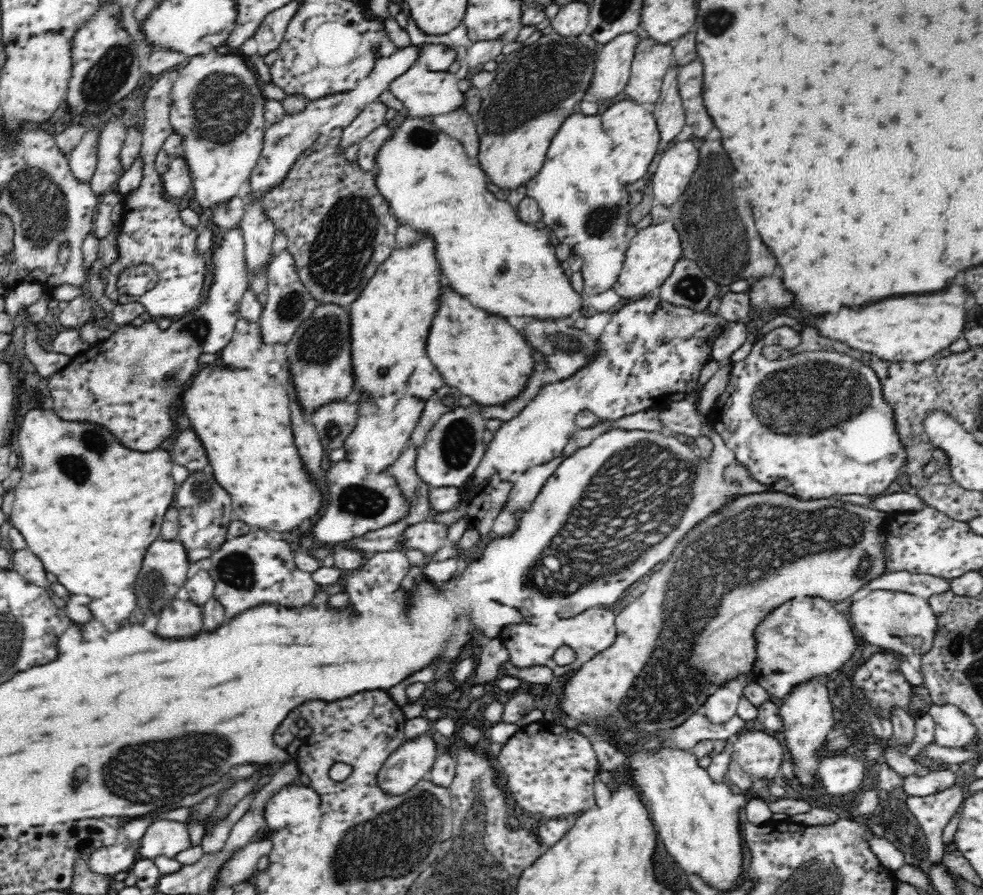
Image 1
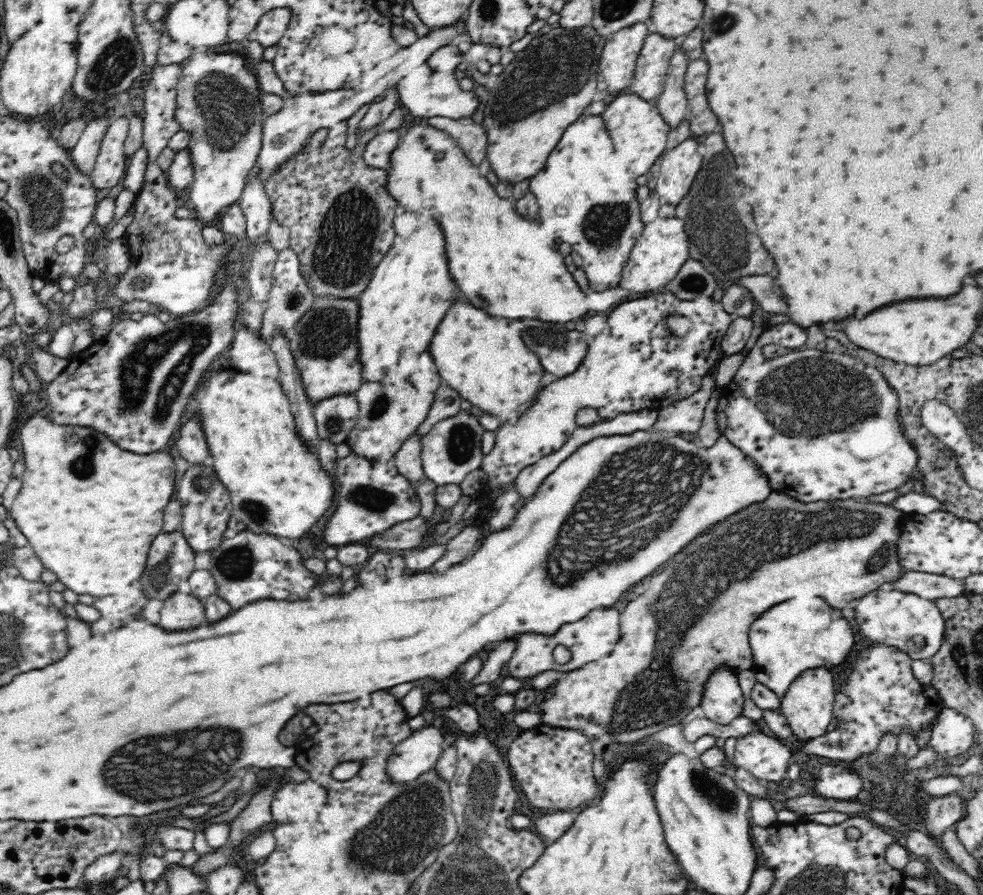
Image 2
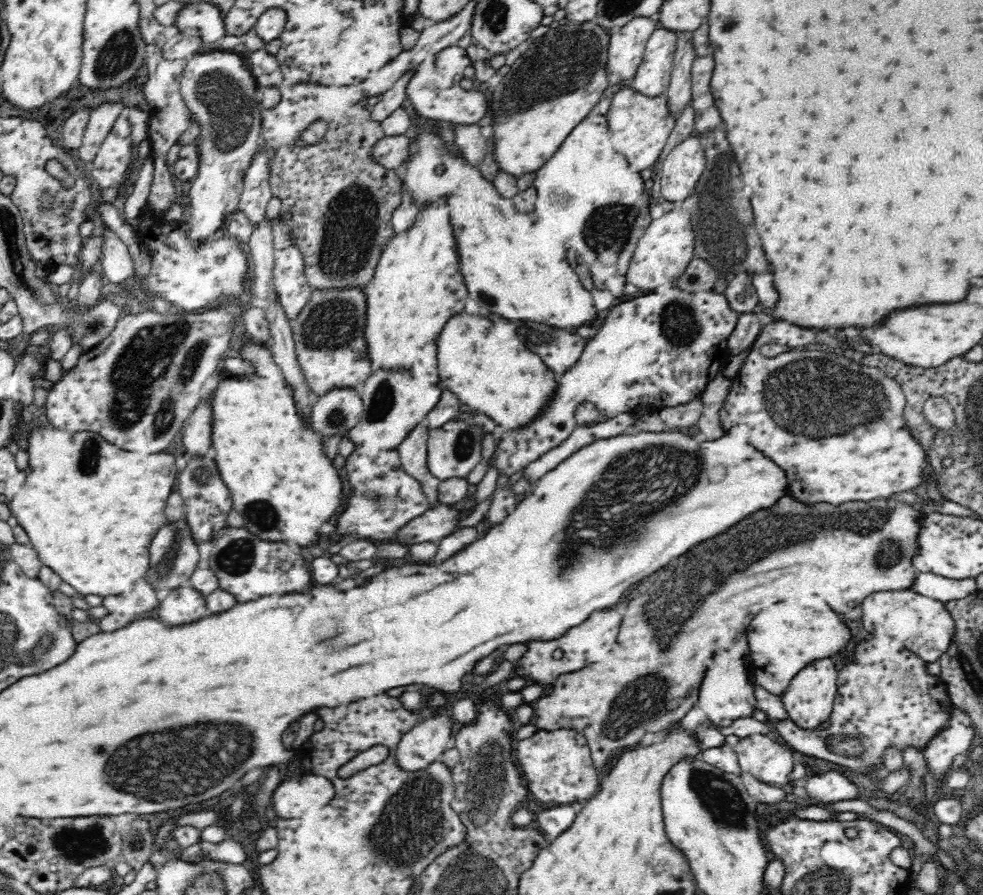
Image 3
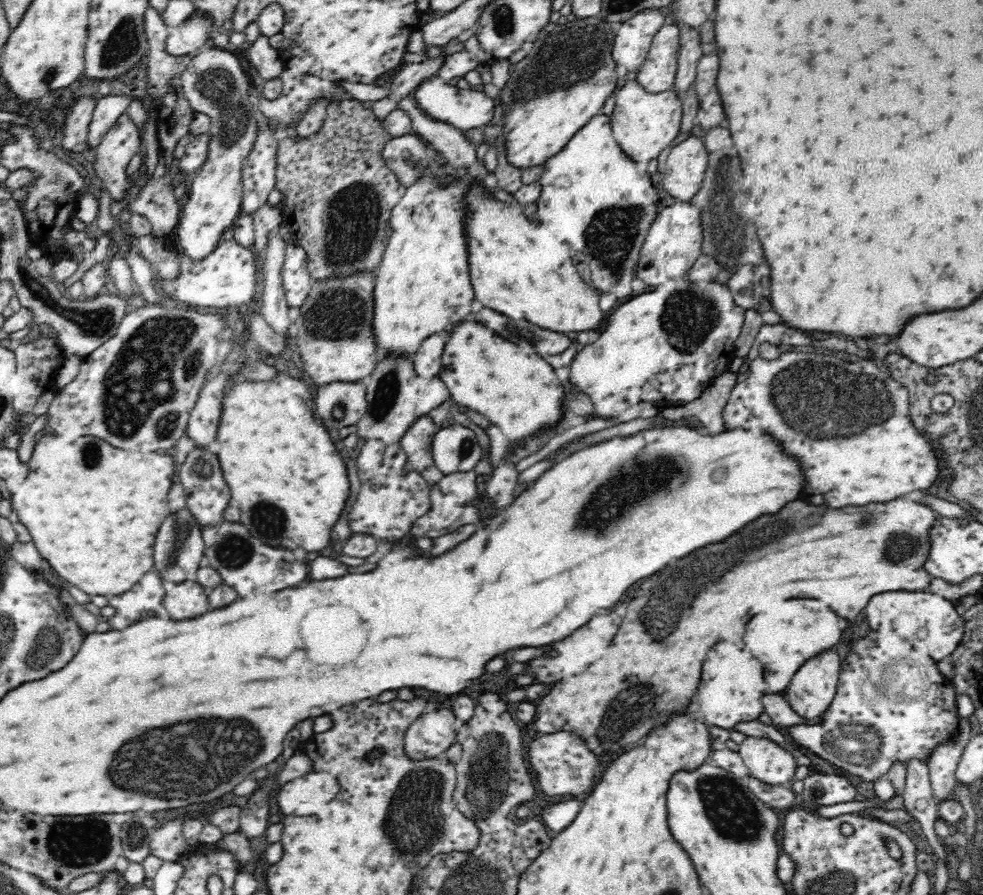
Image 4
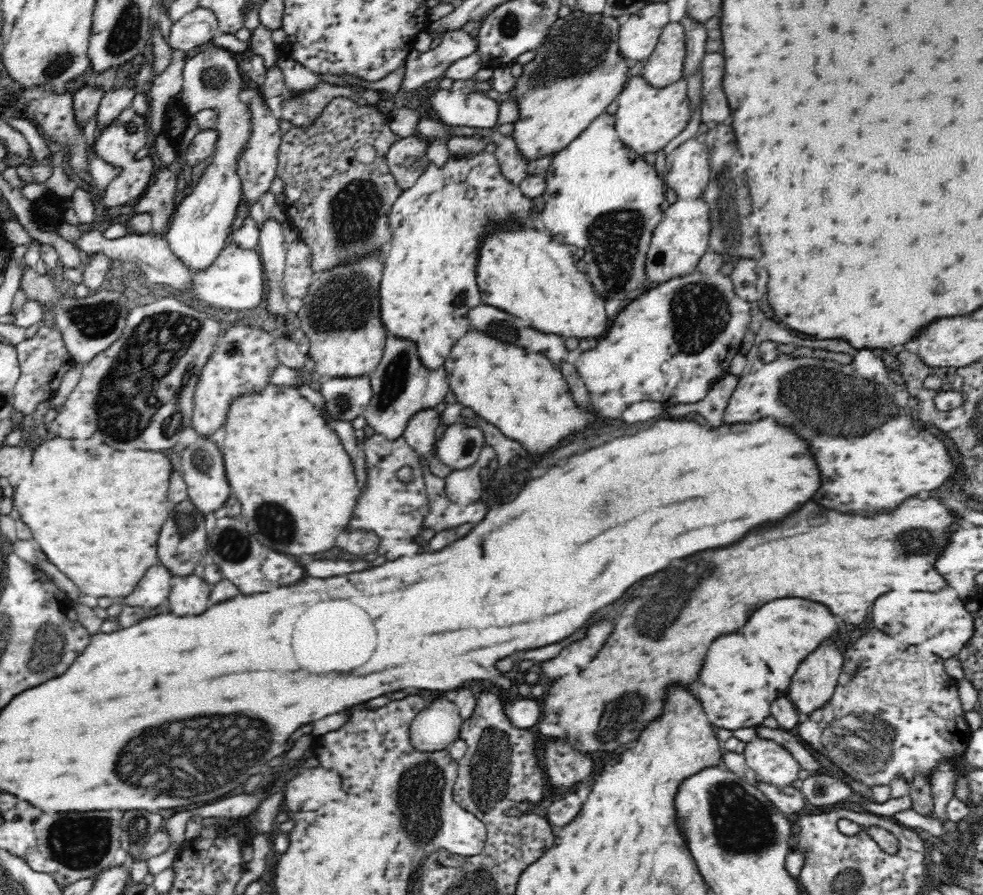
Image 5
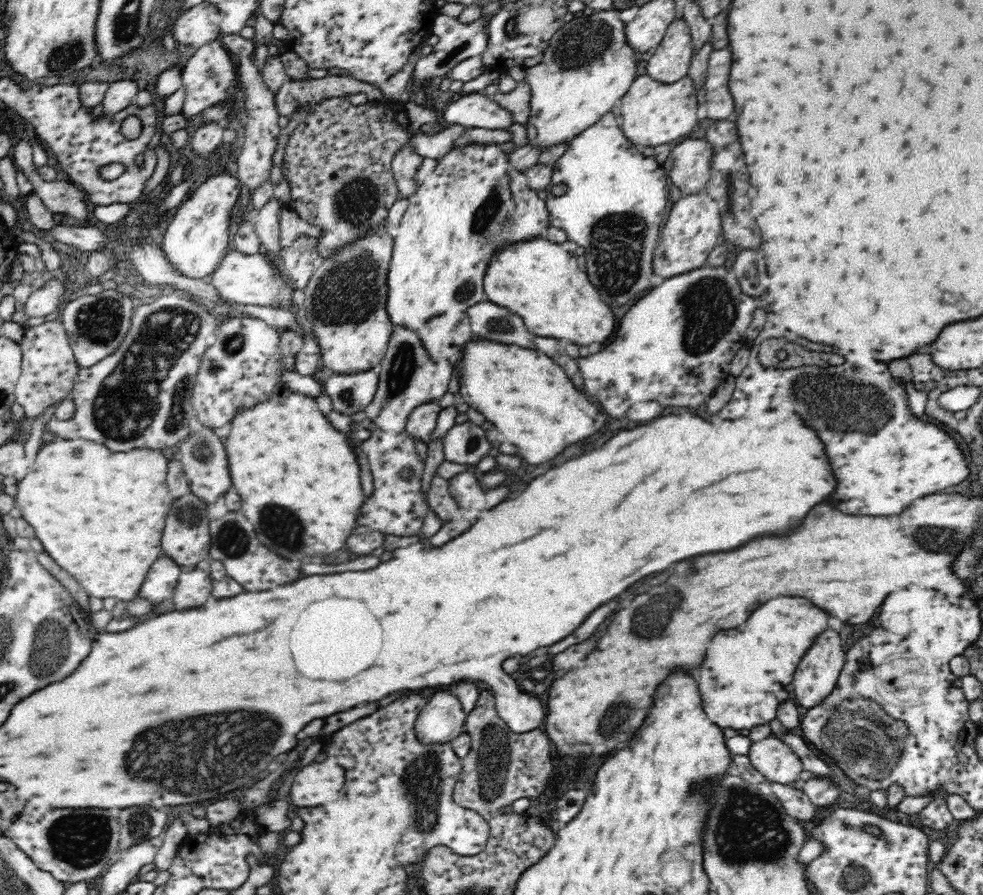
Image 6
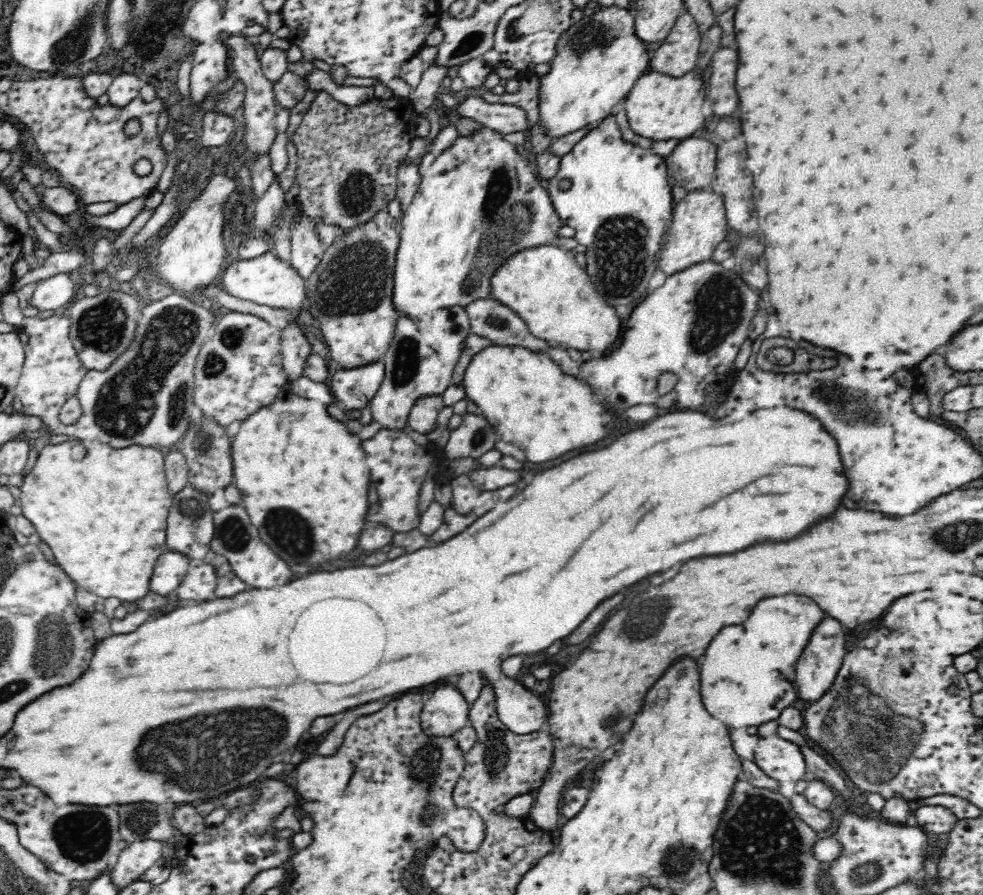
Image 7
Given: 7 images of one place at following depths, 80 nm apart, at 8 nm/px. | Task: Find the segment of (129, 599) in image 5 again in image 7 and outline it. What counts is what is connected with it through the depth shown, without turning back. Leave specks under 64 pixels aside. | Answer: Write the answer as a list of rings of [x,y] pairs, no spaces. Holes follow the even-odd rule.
[[[166,552],[158,558],[154,566],[154,574],[150,578],[150,593],[167,597],[180,586],[186,576],[189,560],[180,552]]]

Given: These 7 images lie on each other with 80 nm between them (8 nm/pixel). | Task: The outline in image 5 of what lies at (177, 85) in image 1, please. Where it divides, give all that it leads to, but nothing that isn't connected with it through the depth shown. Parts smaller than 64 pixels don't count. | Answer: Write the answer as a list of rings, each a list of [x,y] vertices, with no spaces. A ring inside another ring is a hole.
[[[209,42],[205,47],[193,53],[183,68],[183,86],[181,104],[187,114],[196,114],[201,110],[216,111],[216,147],[213,156],[196,184],[185,192],[184,200],[179,202],[164,238],[169,247],[191,270],[204,270],[220,256],[226,246],[232,222],[242,204],[243,186],[238,170],[238,160],[246,150],[246,144],[252,134],[252,113],[247,102],[240,99],[242,91],[249,87],[246,73],[236,58],[228,50],[216,47]]]

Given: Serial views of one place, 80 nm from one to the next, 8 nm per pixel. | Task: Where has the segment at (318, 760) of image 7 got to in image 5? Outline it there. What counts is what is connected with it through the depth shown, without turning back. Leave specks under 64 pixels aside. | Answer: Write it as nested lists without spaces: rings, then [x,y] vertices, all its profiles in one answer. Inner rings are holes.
[[[312,768],[296,775],[285,784],[283,808],[286,812],[300,812],[306,800],[330,802],[336,800],[342,779],[338,773],[326,768]]]

